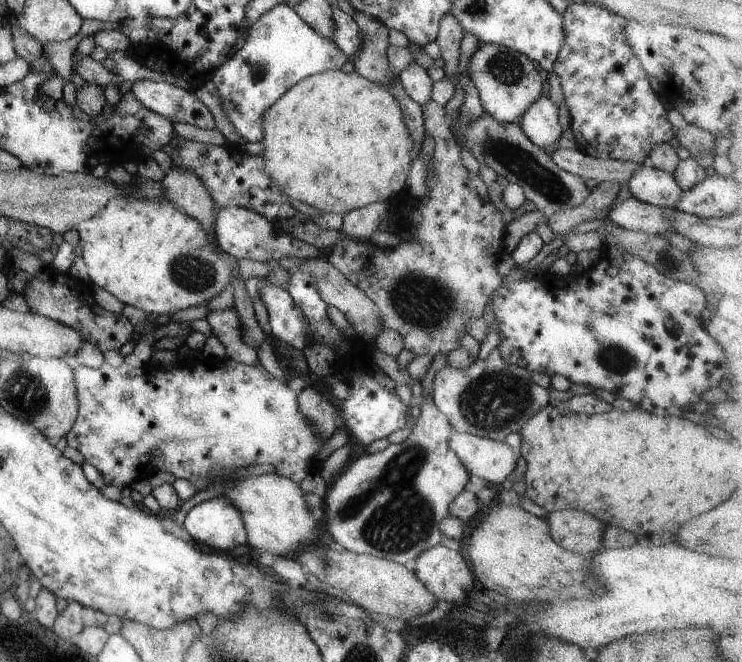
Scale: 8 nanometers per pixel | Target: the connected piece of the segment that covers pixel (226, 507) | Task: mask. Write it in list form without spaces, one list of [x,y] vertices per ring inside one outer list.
[[[214,497],[194,506],[185,518],[184,526],[194,543],[214,551],[230,553],[236,546],[248,545],[241,512],[226,497]]]

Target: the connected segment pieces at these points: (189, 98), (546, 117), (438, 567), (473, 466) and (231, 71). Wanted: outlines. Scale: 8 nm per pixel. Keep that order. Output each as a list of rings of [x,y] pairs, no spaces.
[[[138,79],[134,82],[131,91],[146,108],[166,117],[172,124],[183,122],[206,130],[216,128],[212,113],[200,101],[194,90],[184,89],[164,81]]]
[[[546,96],[538,97],[532,102],[523,112],[519,125],[524,134],[543,149],[558,142],[562,134],[558,110]]]
[[[436,545],[419,554],[415,575],[439,600],[464,604],[474,584],[474,573],[459,552]]]
[[[453,430],[449,445],[471,477],[480,477],[490,484],[502,484],[518,464],[519,456],[505,441],[483,439]]]
[[[284,2],[249,25],[244,46],[215,70],[212,80],[241,142],[260,142],[263,139],[263,118],[270,106],[302,79],[341,69],[348,59],[333,39],[314,30]]]

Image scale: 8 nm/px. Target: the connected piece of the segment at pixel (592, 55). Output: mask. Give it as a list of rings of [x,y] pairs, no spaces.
[[[590,1],[572,2],[562,15],[565,41],[557,62],[553,64],[553,73],[560,78],[560,88],[570,114],[569,126],[580,146],[580,152],[597,159],[631,160],[644,164],[652,145],[669,142],[673,137],[673,126],[668,122],[668,111],[660,101],[659,94],[650,86],[647,72],[637,62],[627,42],[625,28],[629,22],[604,5]]]

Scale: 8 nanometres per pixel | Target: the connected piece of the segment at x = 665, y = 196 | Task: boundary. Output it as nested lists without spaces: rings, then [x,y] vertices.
[[[646,166],[628,181],[628,186],[639,201],[671,209],[675,208],[683,191],[672,174]]]

